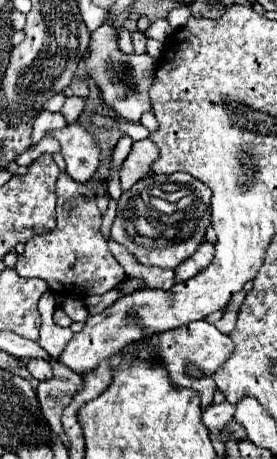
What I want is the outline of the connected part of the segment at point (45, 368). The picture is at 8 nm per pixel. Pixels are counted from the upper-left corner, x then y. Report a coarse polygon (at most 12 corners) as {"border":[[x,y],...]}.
{"border":[[28,361],[28,371],[38,381],[52,379],[50,361]]}

